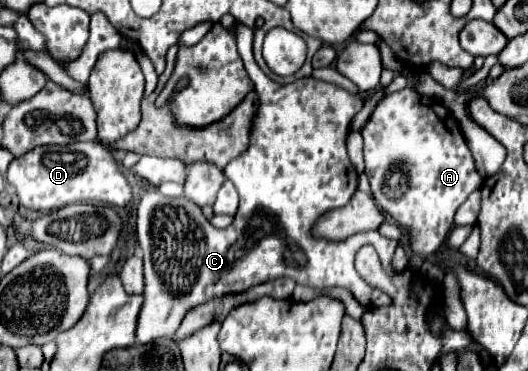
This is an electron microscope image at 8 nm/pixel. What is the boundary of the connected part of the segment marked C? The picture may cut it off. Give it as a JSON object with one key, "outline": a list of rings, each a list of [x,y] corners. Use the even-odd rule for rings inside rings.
{"outline":[[[245,24],[235,26],[235,40],[237,40],[237,50],[245,64],[245,70],[249,78],[253,80],[255,92],[259,96],[259,108],[251,122],[249,146],[243,154],[231,160],[223,170],[225,176],[235,184],[239,192],[239,212],[229,228],[219,230],[211,226],[211,222],[203,216],[197,204],[193,204],[195,218],[181,218],[181,204],[189,206],[187,198],[179,198],[171,202],[169,198],[165,200],[157,190],[147,190],[141,194],[137,202],[137,240],[143,250],[143,260],[145,260],[145,304],[141,308],[139,324],[137,324],[139,344],[173,336],[185,312],[209,298],[217,298],[229,292],[243,292],[251,286],[257,286],[261,282],[281,278],[281,276],[289,276],[297,284],[305,284],[313,288],[331,288],[331,286],[349,288],[353,296],[369,308],[381,308],[381,306],[393,304],[391,296],[387,296],[383,290],[373,288],[367,282],[363,282],[363,278],[357,274],[353,266],[353,258],[355,258],[355,252],[363,244],[373,242],[381,258],[381,266],[387,266],[387,272],[395,272],[393,270],[393,254],[397,248],[395,240],[383,238],[379,232],[355,234],[347,238],[345,242],[315,240],[311,236],[313,222],[323,212],[345,206],[357,190],[357,172],[347,158],[345,136],[349,130],[349,122],[361,110],[363,100],[335,84],[319,82],[311,76],[299,78],[291,84],[277,84],[253,60],[253,48],[251,48],[253,32]],[[193,230],[201,230],[201,238],[193,238]]]}

